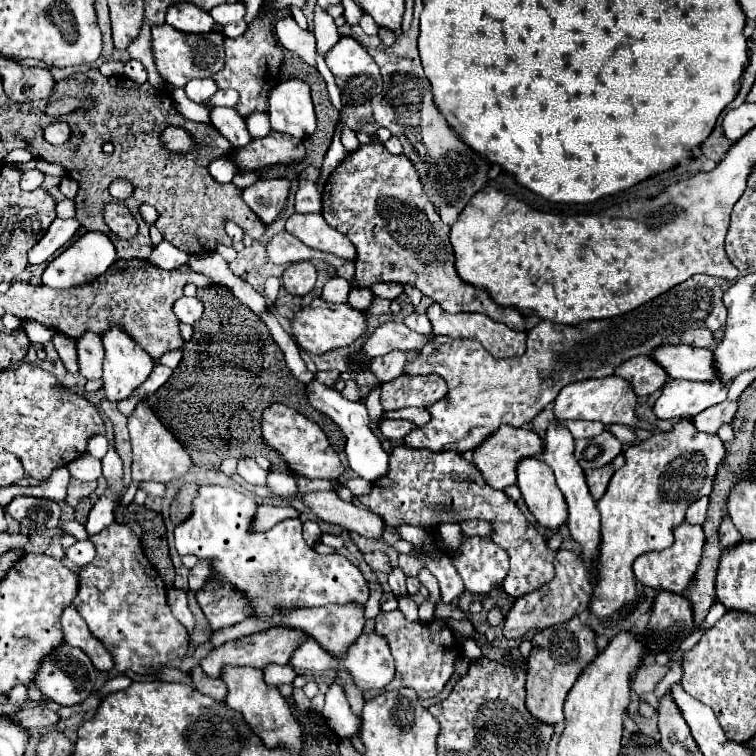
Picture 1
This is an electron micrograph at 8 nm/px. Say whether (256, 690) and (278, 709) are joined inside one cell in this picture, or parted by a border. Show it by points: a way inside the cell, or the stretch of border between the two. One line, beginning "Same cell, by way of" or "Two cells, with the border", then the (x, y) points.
Same cell, by way of (264, 704)

